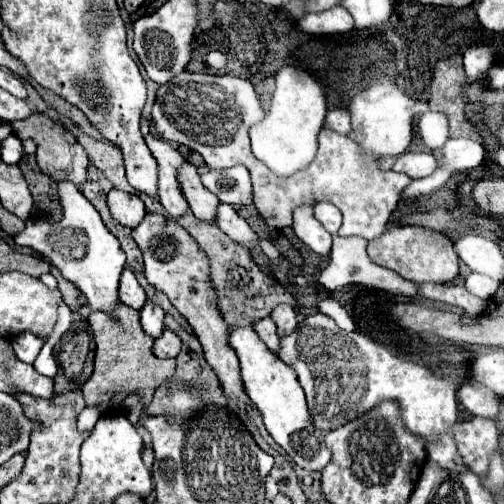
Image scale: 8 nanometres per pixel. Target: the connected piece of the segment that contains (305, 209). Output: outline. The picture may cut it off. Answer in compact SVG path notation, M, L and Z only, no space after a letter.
M302 204L298 208L294 208L294 230L296 236L310 246L316 254L320 256L328 256L330 248L332 248L332 236L330 232L314 218L312 214L312 206Z

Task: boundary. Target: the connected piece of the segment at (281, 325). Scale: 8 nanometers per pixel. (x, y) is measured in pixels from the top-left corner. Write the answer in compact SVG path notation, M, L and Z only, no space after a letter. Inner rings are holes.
M280 304L272 310L270 318L276 322L278 326L278 336L288 336L294 332L294 328L298 326L298 320L296 320L296 312L292 306L288 304Z

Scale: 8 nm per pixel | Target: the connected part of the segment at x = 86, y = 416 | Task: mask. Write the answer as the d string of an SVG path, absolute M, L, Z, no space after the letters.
M86 406L86 408L80 412L80 416L78 416L78 426L80 426L80 430L92 430L100 416L102 416L102 412L100 412L96 406Z

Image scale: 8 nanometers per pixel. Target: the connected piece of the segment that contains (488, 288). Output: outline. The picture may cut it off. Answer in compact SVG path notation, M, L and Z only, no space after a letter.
M472 272L466 278L466 290L472 292L474 296L478 296L478 298L484 298L484 300L488 300L490 296L494 296L496 290L498 290L498 286L500 284L496 280L492 280L488 276L482 276L482 274L476 274L476 272Z

